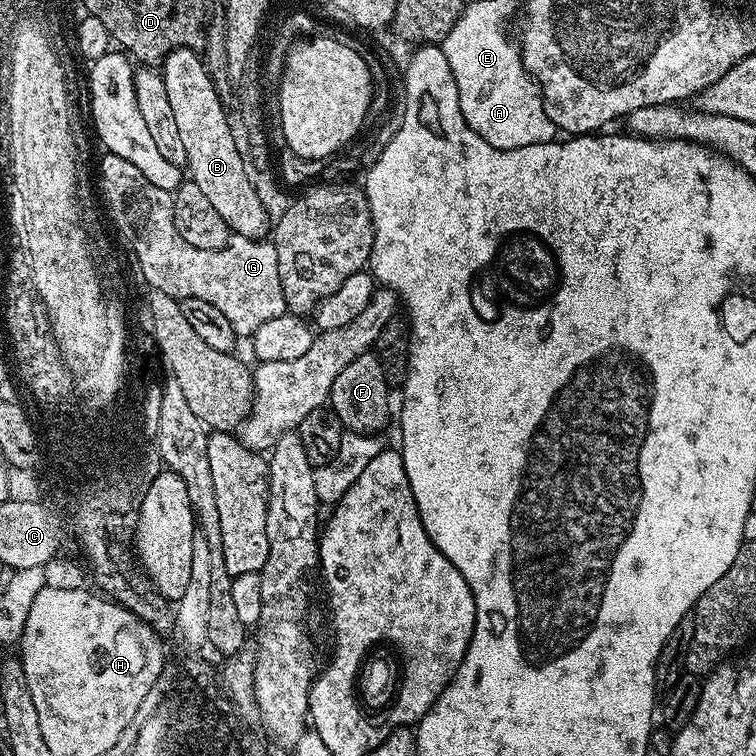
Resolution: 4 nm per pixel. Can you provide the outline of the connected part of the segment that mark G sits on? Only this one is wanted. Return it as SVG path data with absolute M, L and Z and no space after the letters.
M108 159L102 167L104 183L98 196L103 211L112 219L113 226L128 236L132 252L140 263L140 272L152 288L175 296L179 301L200 298L210 302L226 316L240 338L251 337L272 318L285 315L288 303L278 272L275 243L268 241L267 244L264 238L236 234L225 248L198 250L198 246L190 246L190 242L178 234L173 193L154 186L146 174L140 176L140 172L124 160Z

